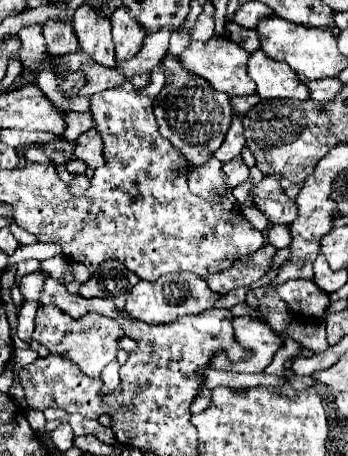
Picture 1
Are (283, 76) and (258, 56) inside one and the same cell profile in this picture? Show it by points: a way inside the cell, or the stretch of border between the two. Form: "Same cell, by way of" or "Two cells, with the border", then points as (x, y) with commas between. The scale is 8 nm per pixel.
Same cell, by way of (276, 80)

